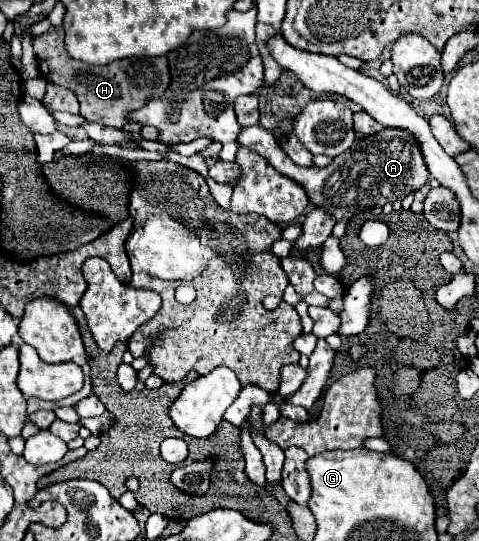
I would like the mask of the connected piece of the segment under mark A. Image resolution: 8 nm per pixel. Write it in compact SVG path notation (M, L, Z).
M260 124L242 128L238 142L242 146L256 150L272 166L278 166L280 174L300 182L300 186L308 190L308 198L318 208L328 210L328 214L332 214L336 220L342 220L342 218L350 220L354 214L370 210L372 206L384 206L386 202L402 200L410 192L410 188L420 188L428 178L428 170L426 170L426 164L422 162L422 154L416 142L408 134L402 134L398 130L384 128L382 132L374 134L374 138L356 140L354 146L350 146L350 150L342 152L338 158L332 160L332 164L324 168L318 168L318 166L304 168L290 162L290 158L286 158L286 154L278 146L274 134L262 128Z

